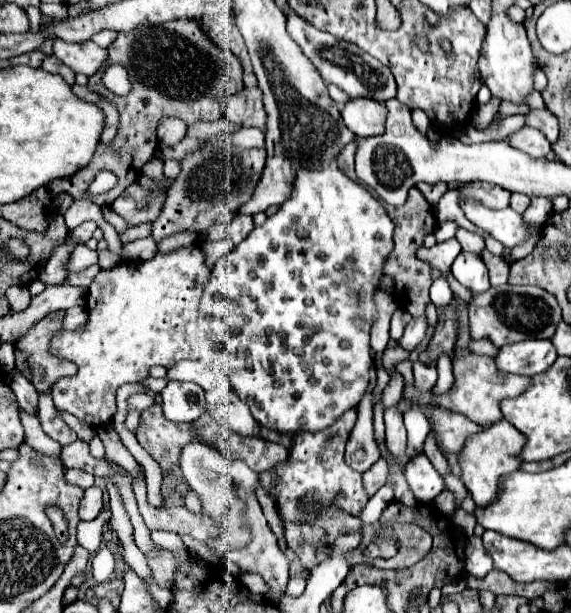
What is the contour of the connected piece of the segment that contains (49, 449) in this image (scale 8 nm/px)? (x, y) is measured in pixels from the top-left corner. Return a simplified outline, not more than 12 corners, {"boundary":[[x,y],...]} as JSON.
{"boundary":[[20,409],[24,441],[40,455],[60,459],[62,445]]}

